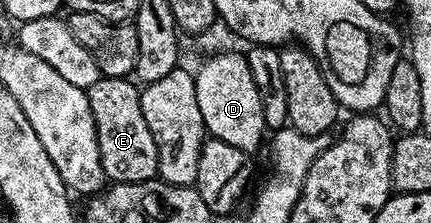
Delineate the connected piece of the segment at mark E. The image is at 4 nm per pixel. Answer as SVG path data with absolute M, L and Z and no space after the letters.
M102 76L87 91L99 138L99 158L106 177L114 184L154 179L159 166L159 152L155 138L151 138L151 126L147 126L147 118L143 118L141 88L123 76Z

